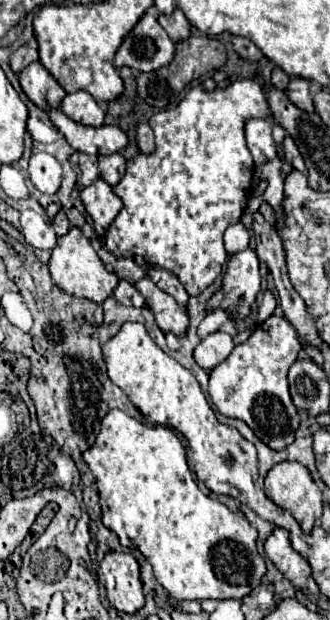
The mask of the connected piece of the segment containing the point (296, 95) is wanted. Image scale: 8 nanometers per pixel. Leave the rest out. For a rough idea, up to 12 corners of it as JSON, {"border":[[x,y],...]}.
{"border":[[292,77],[288,99],[302,111],[312,113],[310,83]]}

